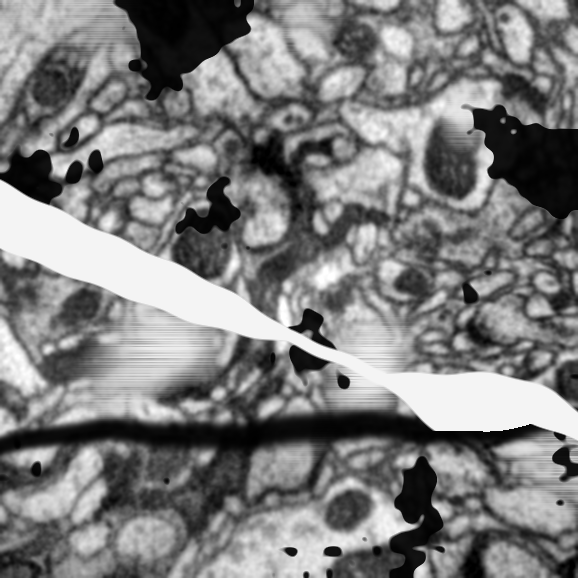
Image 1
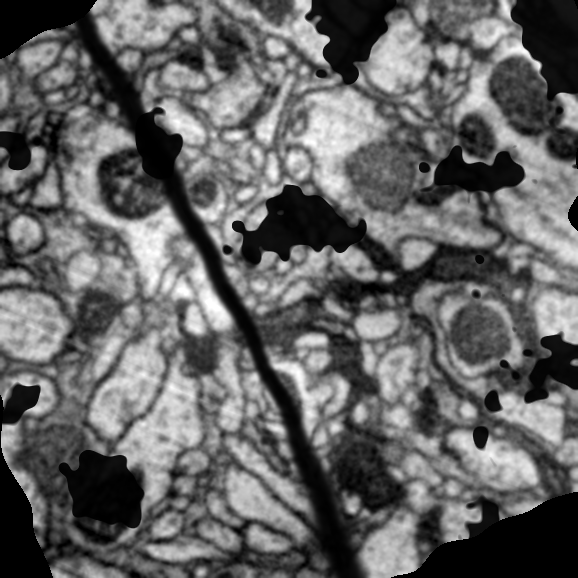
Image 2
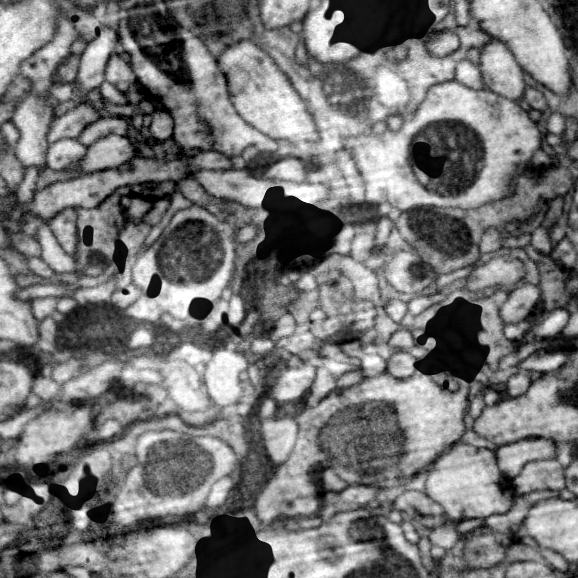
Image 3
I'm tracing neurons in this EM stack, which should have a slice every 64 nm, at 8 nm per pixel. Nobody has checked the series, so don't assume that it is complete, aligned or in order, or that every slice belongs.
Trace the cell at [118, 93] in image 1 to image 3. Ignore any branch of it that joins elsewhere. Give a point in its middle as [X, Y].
[72, 123]

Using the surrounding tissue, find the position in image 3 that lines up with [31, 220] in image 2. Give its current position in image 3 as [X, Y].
[448, 53]

